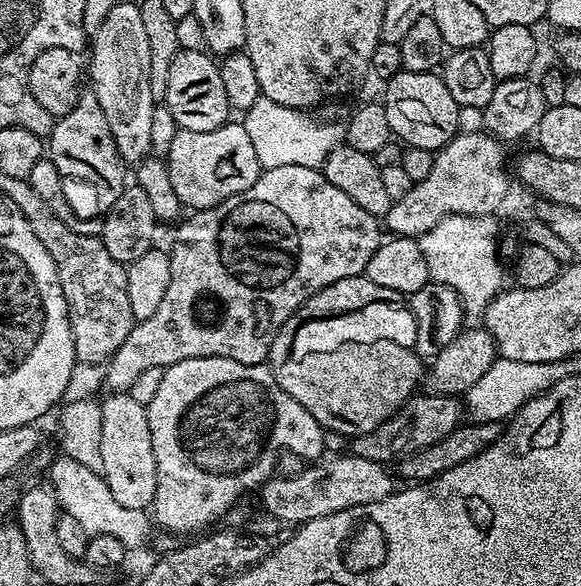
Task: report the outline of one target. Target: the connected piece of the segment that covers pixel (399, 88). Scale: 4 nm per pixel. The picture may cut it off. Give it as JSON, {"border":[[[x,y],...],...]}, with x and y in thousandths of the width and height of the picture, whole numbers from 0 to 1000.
{"border":[[[690,119],[676,133],[666,135],[657,166],[664,205],[671,205],[676,230],[697,251],[711,249],[728,256],[754,259],[788,227],[788,195],[793,181],[775,164],[762,131],[745,123],[706,123]]]}

